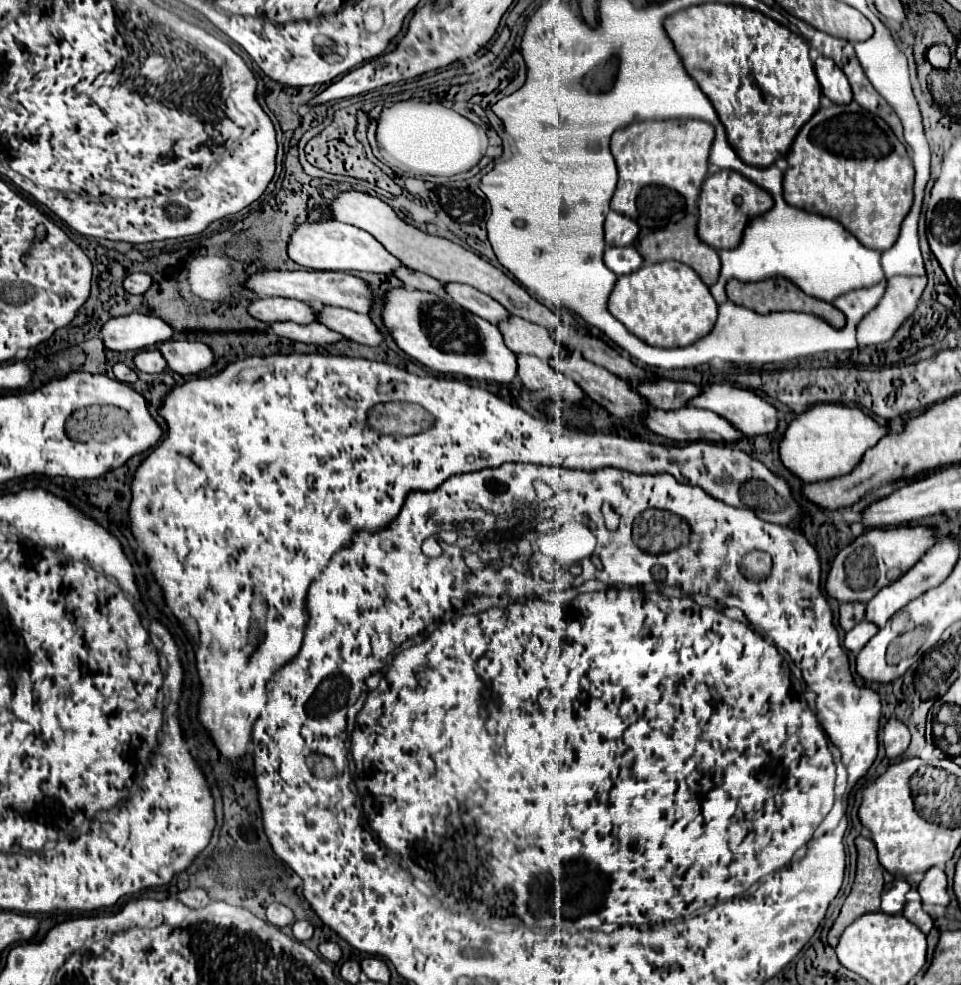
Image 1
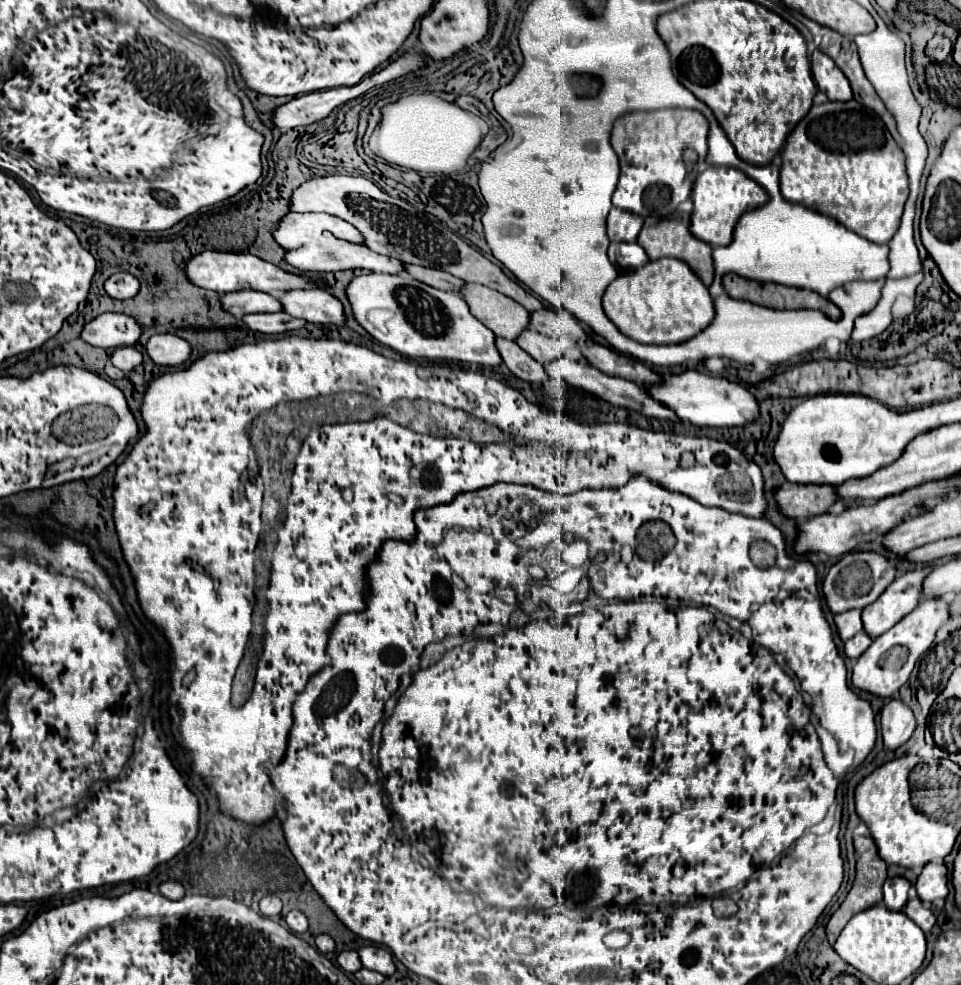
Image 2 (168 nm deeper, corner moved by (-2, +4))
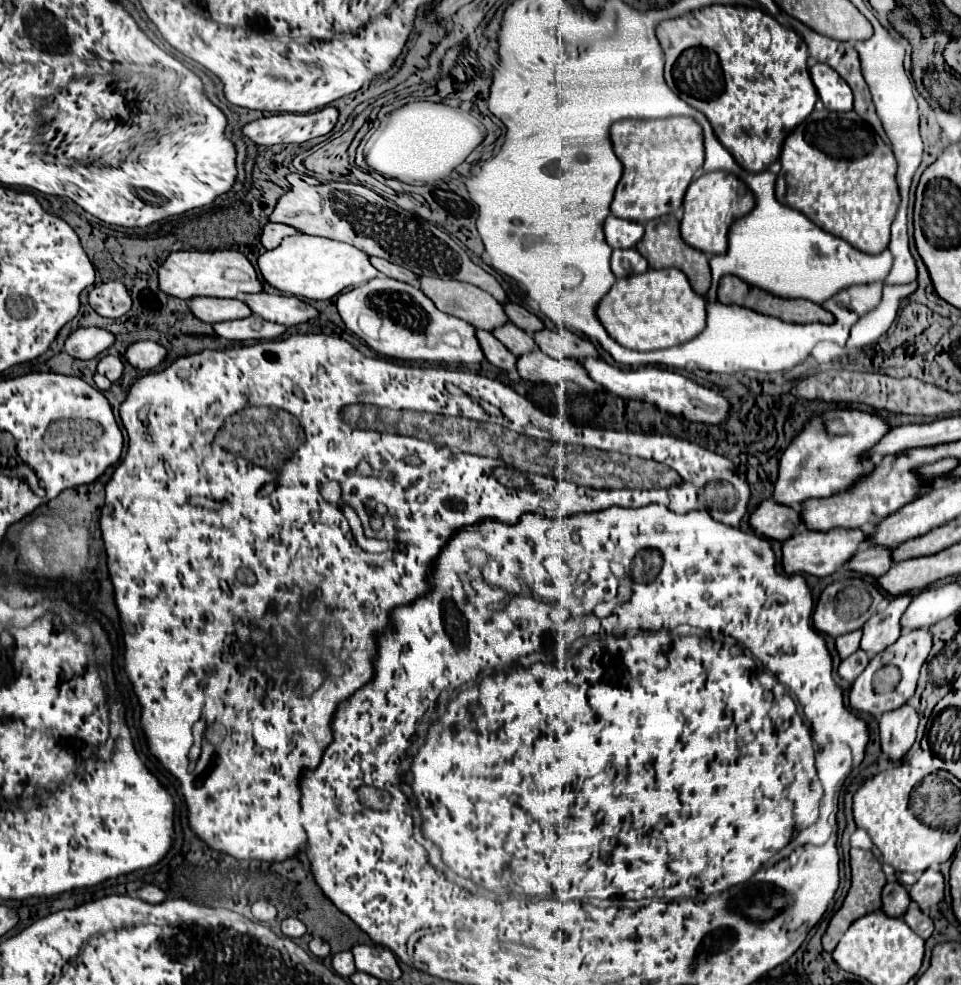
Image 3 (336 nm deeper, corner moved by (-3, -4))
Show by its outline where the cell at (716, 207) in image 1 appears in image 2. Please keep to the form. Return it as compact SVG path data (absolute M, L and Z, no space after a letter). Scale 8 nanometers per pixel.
M710 166L698 174L692 190L694 212L690 218L690 232L710 246L728 246L738 218L752 208L762 206L768 200L766 192L750 180L744 172L730 166Z

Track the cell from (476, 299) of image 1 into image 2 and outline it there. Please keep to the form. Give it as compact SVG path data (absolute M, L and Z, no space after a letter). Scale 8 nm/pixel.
M404 264L404 272L420 282L426 282L428 286L434 286L446 292L456 292L456 286L460 286L460 278L440 272L440 270L432 270L432 268L416 266L416 264Z

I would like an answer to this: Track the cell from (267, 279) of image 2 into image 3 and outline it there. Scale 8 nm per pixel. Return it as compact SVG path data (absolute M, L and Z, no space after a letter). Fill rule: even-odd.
M215 250L215 252L173 252L159 266L159 288L171 296L191 300L197 296L213 296L213 298L237 298L237 294L257 294L263 292L263 282L257 278L253 264L235 250ZM235 268L241 270L245 280L229 280L225 278L225 270Z

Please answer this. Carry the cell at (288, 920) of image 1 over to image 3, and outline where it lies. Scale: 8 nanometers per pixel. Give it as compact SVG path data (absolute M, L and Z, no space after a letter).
M257 900L257 902L251 906L251 912L253 912L255 920L259 920L259 922L271 922L271 920L275 920L275 916L277 916L275 906L269 904L267 900Z

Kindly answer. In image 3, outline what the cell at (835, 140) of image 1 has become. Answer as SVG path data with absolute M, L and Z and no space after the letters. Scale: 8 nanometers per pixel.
M813 110L783 144L775 194L779 202L797 208L825 232L847 240L861 252L881 254L889 244L889 228L901 202L895 172L893 150L853 110Z

